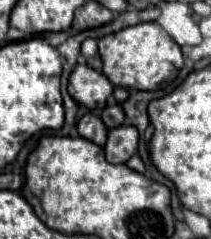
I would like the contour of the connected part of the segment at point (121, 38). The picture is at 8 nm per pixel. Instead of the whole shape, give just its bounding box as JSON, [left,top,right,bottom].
[99,21,183,91]

